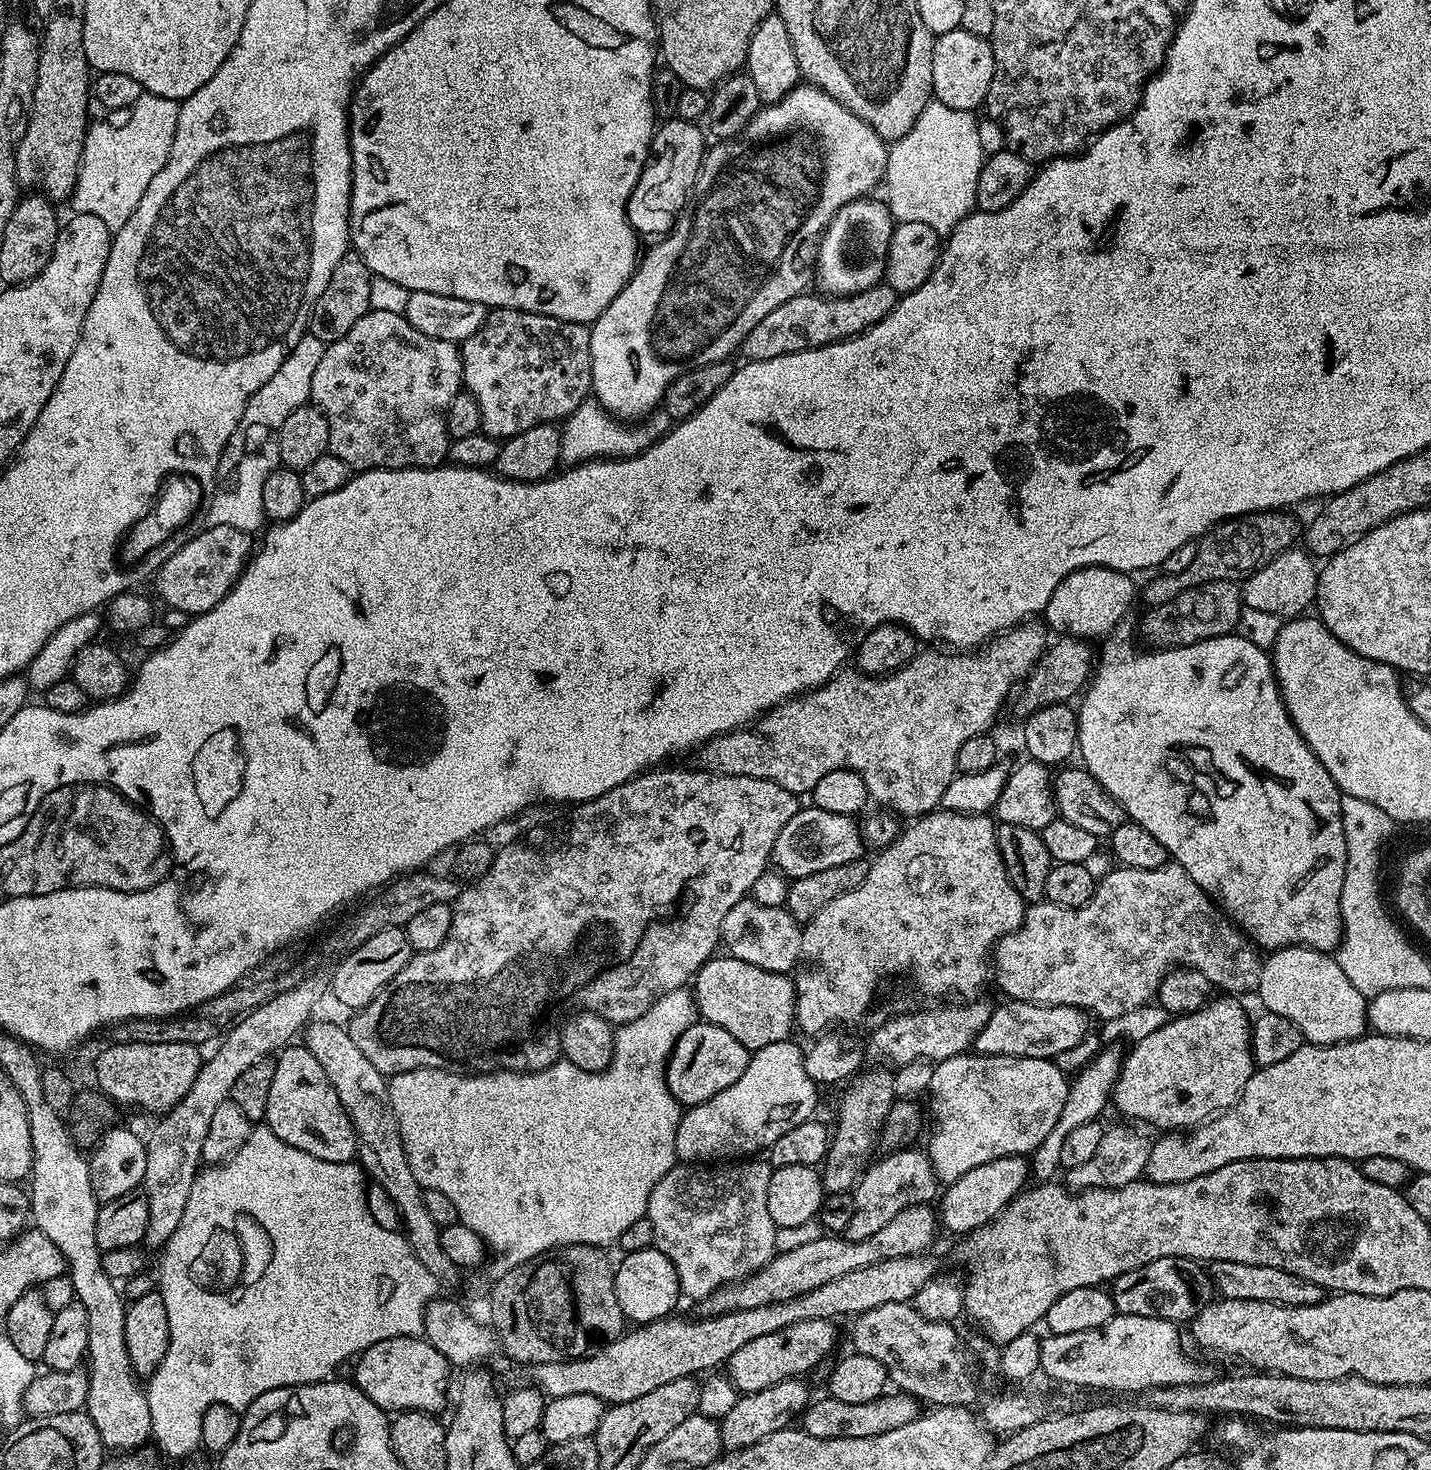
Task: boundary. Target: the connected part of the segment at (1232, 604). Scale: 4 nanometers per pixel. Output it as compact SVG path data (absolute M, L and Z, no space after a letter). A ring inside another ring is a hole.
M1215 580L1190 590L1182 590L1170 602L1145 611L1144 636L1149 645L1157 649L1180 648L1183 644L1197 644L1210 638L1235 633L1236 622L1242 607L1242 588L1235 580Z

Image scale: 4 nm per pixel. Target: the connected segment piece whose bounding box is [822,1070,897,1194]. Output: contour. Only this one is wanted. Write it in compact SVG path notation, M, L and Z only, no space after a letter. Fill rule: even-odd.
M864 1070L855 1077L855 1082L856 1085L845 1094L844 1101L840 1104L840 1113L836 1116L836 1128L834 1124L834 1131L831 1133L828 1145L828 1154L824 1157L822 1165L824 1191L828 1194L848 1194L855 1189L856 1183L864 1175L864 1169L869 1167L870 1161L873 1159L872 1151L876 1148L876 1140L878 1144L884 1131L884 1125L888 1123L888 1115L892 1105L897 1099L894 1090L894 1075L891 1071L866 1072Z

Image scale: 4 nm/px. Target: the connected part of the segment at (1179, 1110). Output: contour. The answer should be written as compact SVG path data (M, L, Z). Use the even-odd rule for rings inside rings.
M1220 994L1215 998L1209 999L1207 1004L1202 1005L1198 1010L1194 1010L1185 1016L1174 1016L1169 1019L1160 1030L1156 1030L1154 1034L1147 1035L1141 1041L1133 1043L1130 1050L1123 1057L1123 1064L1120 1073L1117 1076L1117 1082L1113 1086L1111 1103L1122 1115L1125 1121L1136 1122L1132 1120L1141 1120L1144 1124L1153 1124L1154 1127L1160 1128L1156 1130L1191 1130L1207 1121L1209 1118L1215 1117L1217 1114L1229 1109L1240 1097L1240 1093L1244 1091L1246 1082L1251 1078L1254 1071L1254 1061L1252 1058L1252 1024L1250 1016L1248 1020L1248 1012L1239 1004L1237 997L1232 994Z

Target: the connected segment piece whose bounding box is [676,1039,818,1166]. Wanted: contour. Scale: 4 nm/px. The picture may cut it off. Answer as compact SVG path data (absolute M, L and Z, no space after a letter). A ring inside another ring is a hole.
M791 1039L783 1040L782 1042L774 1042L770 1046L762 1046L757 1052L751 1053L748 1058L748 1065L746 1070L742 1070L742 1078L738 1078L738 1082L733 1082L730 1086L726 1086L726 1090L720 1091L719 1094L714 1094L714 1098L710 1098L701 1104L691 1105L681 1115L678 1122L678 1134L676 1135L676 1154L683 1163L691 1164L693 1166L708 1166L713 1162L736 1162L741 1158L752 1158L763 1150L771 1149L774 1142L778 1142L778 1138L782 1138L782 1134L786 1134L786 1130L794 1130L794 1126L798 1126L804 1120L813 1119L816 1108L816 1091L818 1085L812 1081L809 1074L806 1074L806 1066L804 1065L805 1053L798 1045L792 1044Z

